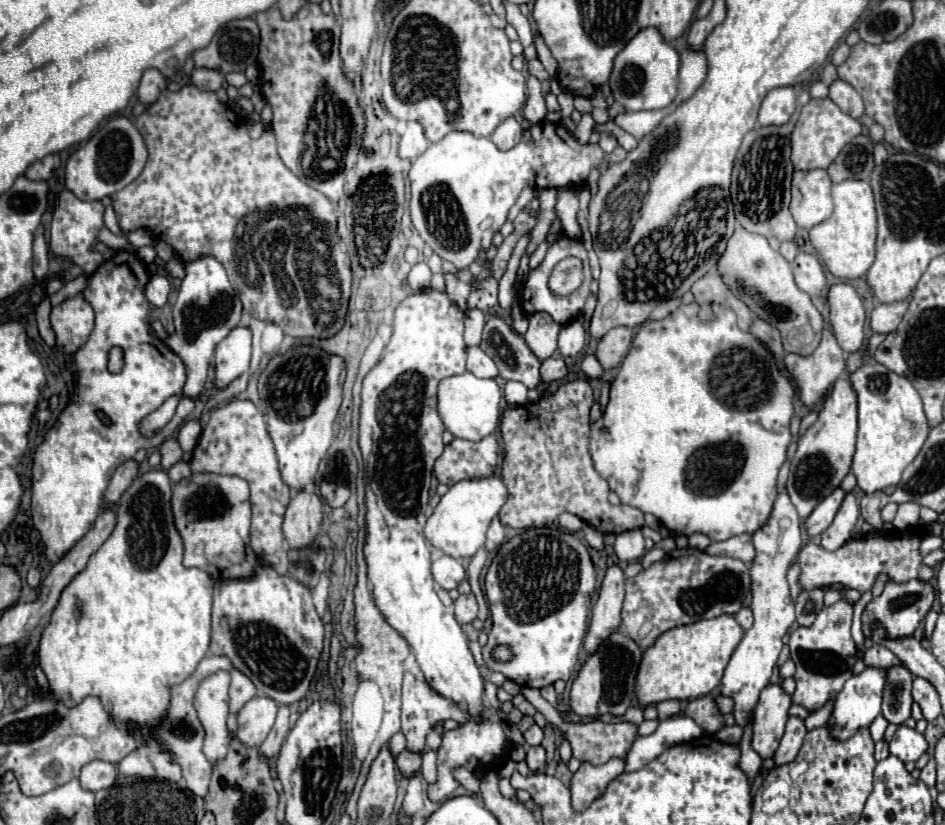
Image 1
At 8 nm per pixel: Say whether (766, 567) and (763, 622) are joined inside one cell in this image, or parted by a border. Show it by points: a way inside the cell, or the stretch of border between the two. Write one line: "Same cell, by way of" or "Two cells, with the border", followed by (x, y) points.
Same cell, by way of (762, 595)

